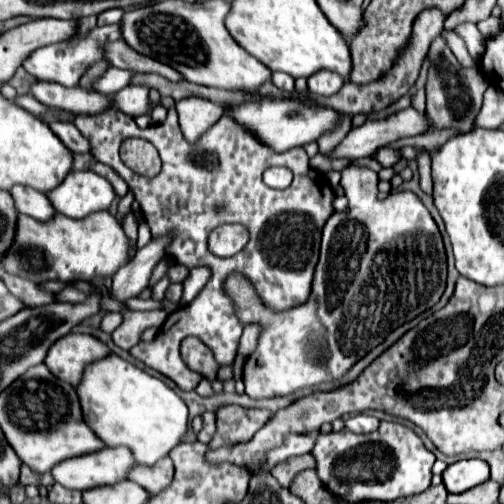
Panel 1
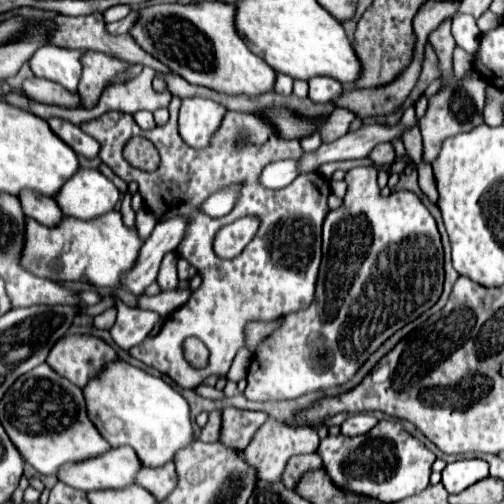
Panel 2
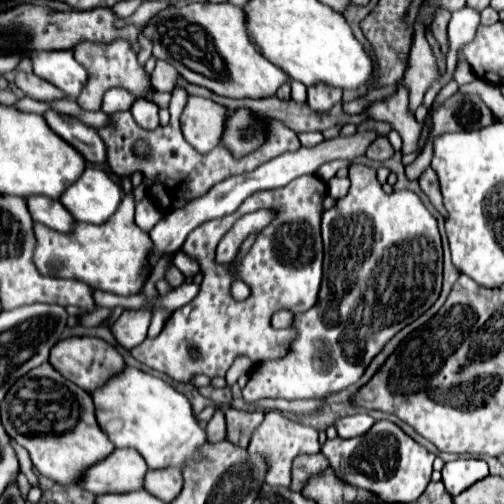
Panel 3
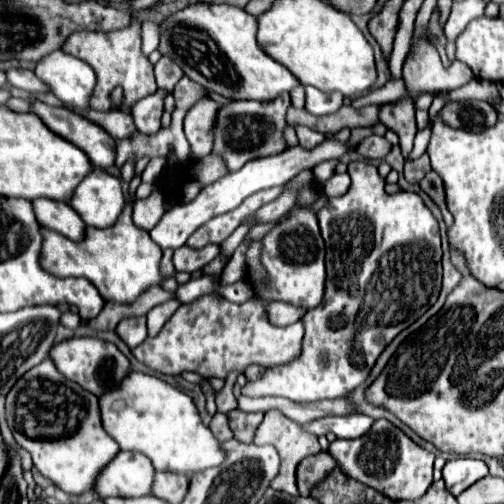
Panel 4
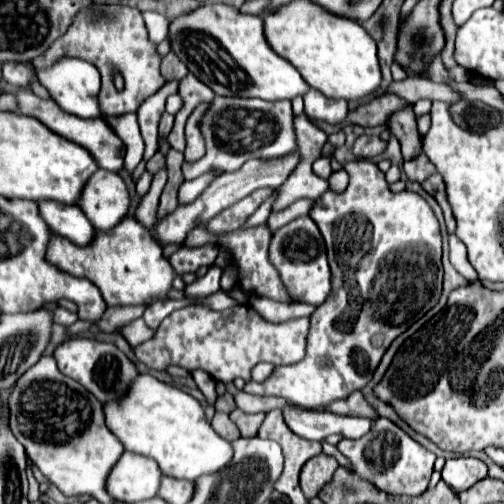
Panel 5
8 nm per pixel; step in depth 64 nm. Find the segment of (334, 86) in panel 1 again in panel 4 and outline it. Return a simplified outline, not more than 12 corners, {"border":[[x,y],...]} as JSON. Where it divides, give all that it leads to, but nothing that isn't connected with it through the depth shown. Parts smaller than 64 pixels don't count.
{"border":[[306,88],[306,110],[316,116],[338,112],[340,92]]}

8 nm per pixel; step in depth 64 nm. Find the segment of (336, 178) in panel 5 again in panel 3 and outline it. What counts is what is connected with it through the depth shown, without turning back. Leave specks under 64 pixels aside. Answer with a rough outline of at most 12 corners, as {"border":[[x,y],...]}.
{"border":[[332,178],[328,194],[344,198],[350,186],[348,178]]}

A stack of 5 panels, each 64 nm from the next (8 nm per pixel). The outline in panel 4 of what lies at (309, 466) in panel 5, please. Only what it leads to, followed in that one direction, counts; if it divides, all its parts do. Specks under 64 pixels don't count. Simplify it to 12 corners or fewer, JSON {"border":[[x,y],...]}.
{"border":[[326,452],[306,456],[296,468],[300,496],[310,496],[314,484],[334,466]]}

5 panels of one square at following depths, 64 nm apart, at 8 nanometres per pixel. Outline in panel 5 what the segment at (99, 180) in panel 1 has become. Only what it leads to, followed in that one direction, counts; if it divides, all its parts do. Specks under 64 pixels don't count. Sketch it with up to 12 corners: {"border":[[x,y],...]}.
{"border":[[100,168],[78,206],[96,230],[128,214],[130,196],[116,172]]}

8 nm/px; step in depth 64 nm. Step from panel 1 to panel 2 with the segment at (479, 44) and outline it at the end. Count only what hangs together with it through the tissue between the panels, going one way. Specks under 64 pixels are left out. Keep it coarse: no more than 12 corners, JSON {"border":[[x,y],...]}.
{"border":[[468,14],[452,20],[452,36],[466,52],[476,52],[480,30]]}

